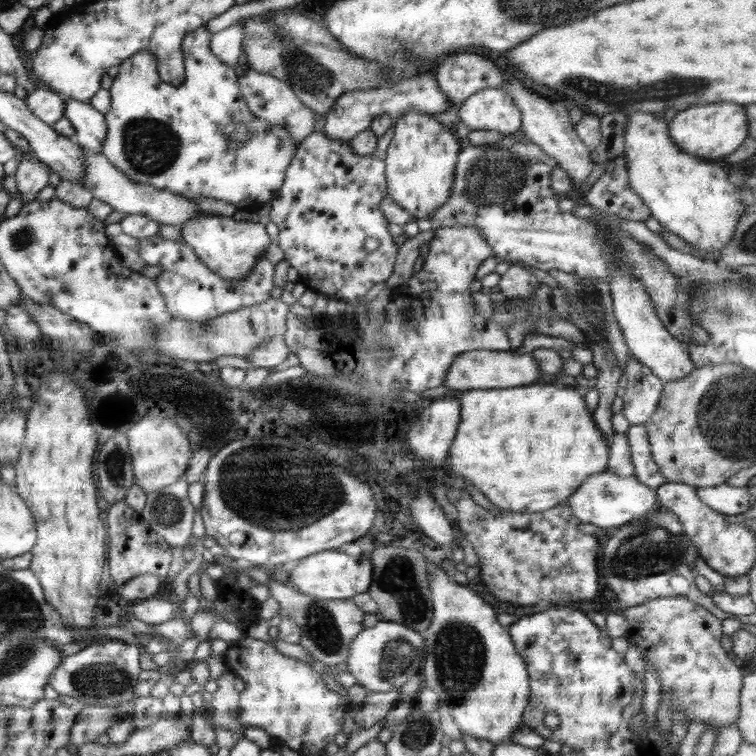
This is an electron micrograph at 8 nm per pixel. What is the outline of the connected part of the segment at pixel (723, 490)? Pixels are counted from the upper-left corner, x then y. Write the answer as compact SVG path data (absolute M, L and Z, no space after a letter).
M722 483L706 488L696 487L696 493L706 505L722 515L740 515L754 506L748 486L739 488Z

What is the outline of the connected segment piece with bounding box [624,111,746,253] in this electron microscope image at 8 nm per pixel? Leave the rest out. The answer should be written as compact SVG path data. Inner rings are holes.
M651 112L628 113L626 131L624 131L624 152L628 160L628 182L630 188L642 198L650 208L650 212L658 222L670 233L674 233L698 247L702 251L711 252L721 249L730 241L736 225L744 213L744 200L740 200L740 189L728 180L726 172L720 165L706 163L694 155L682 151L668 133L668 122Z

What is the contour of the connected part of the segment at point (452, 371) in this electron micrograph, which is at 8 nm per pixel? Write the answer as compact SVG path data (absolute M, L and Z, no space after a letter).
M474 350L458 355L447 373L445 387L454 390L488 389L488 388L514 388L518 386L538 384L543 371L534 359L532 353L516 354L514 350L486 351Z

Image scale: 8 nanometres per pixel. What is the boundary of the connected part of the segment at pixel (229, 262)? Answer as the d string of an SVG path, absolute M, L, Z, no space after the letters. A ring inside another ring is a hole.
M207 212L186 222L181 232L184 243L193 249L195 256L214 275L235 286L244 284L255 265L266 257L266 251L273 242L262 223L238 221L232 217Z

